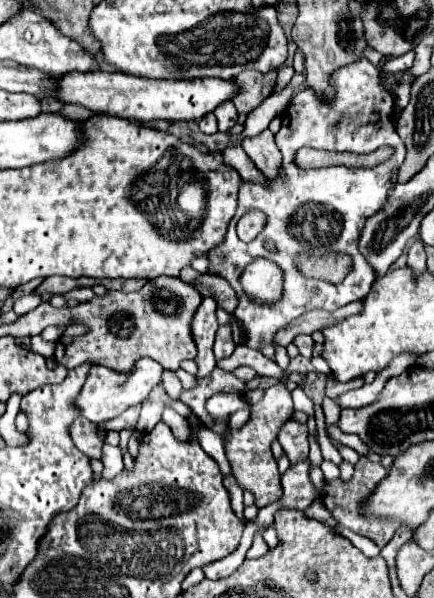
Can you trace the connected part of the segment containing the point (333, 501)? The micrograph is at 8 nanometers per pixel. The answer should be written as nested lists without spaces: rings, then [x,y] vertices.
[[[360,456],[354,466],[354,476],[348,482],[340,478],[324,482],[322,486],[322,504],[332,512],[340,526],[346,526],[358,534],[368,530],[366,518],[360,514],[360,504],[374,492],[374,486],[386,478],[388,468],[382,464],[370,462],[366,456]]]

